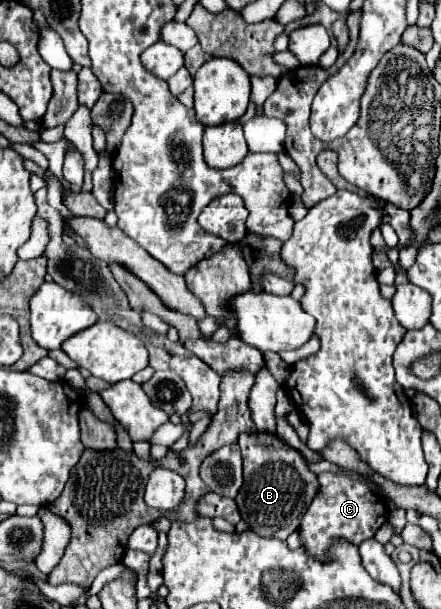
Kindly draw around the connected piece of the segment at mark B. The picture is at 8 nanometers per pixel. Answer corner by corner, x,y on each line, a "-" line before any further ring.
241,433
239,447
243,453
243,487
235,501
243,521
261,537
287,539
303,519
303,513
317,495
319,481
311,473
303,453
281,441
275,433

